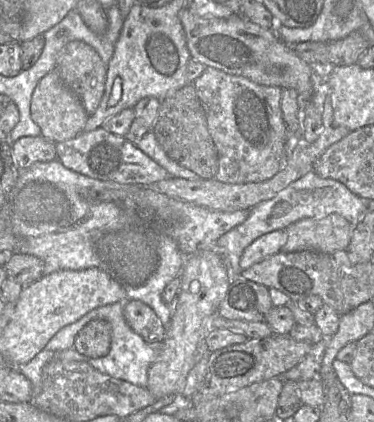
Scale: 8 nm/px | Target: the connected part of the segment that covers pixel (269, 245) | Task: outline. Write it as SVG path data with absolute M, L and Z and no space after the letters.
M286 229L275 230L260 236L243 251L240 259L241 270L246 270L253 264L261 262L267 257L280 252L286 240Z

